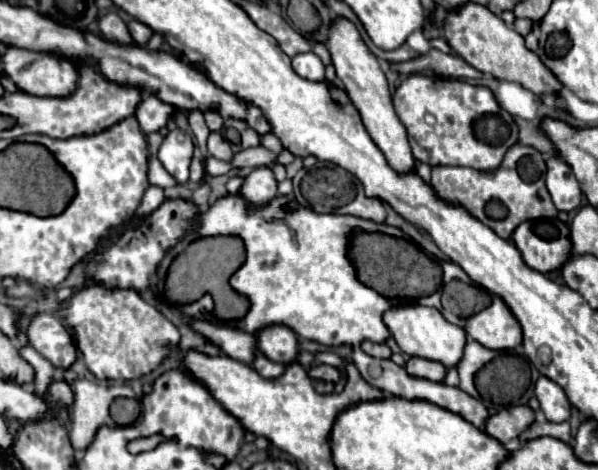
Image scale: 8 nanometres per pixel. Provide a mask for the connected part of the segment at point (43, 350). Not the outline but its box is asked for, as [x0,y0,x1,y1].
[25,313,77,369]

